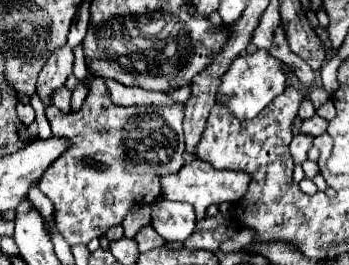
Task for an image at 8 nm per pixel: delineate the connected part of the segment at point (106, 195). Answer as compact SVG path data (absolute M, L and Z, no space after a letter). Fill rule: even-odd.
M91 77L91 91L77 113L63 113L55 105L47 107L47 119L57 137L65 137L71 149L65 151L41 177L39 189L51 199L57 219L57 229L69 245L83 243L101 237L109 227L123 221L127 211L135 205L151 205L161 197L163 175L179 173L185 165L185 141L183 141L183 105L171 107L117 107L111 103L105 87L105 79Z

